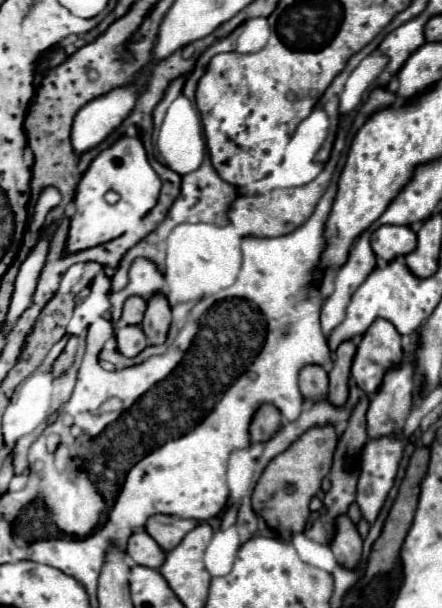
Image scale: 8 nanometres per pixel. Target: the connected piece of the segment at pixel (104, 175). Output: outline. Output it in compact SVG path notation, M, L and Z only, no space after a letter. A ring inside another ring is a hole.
M123 136L111 148L103 150L83 174L77 194L75 194L75 216L71 218L67 252L79 252L93 248L97 244L105 244L113 238L119 238L127 232L129 226L137 224L155 204L161 192L161 180L155 170L147 162L145 148L139 138ZM115 190L121 198L117 204L107 204L105 194Z

